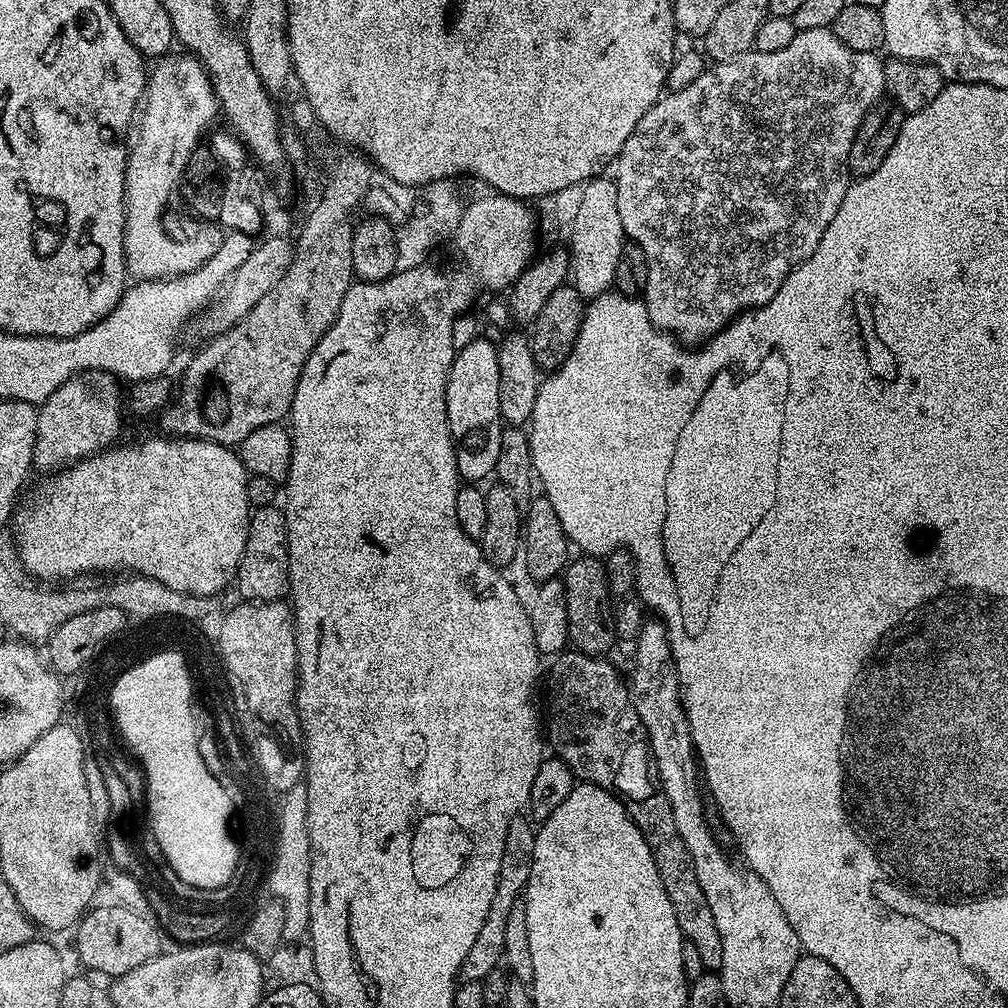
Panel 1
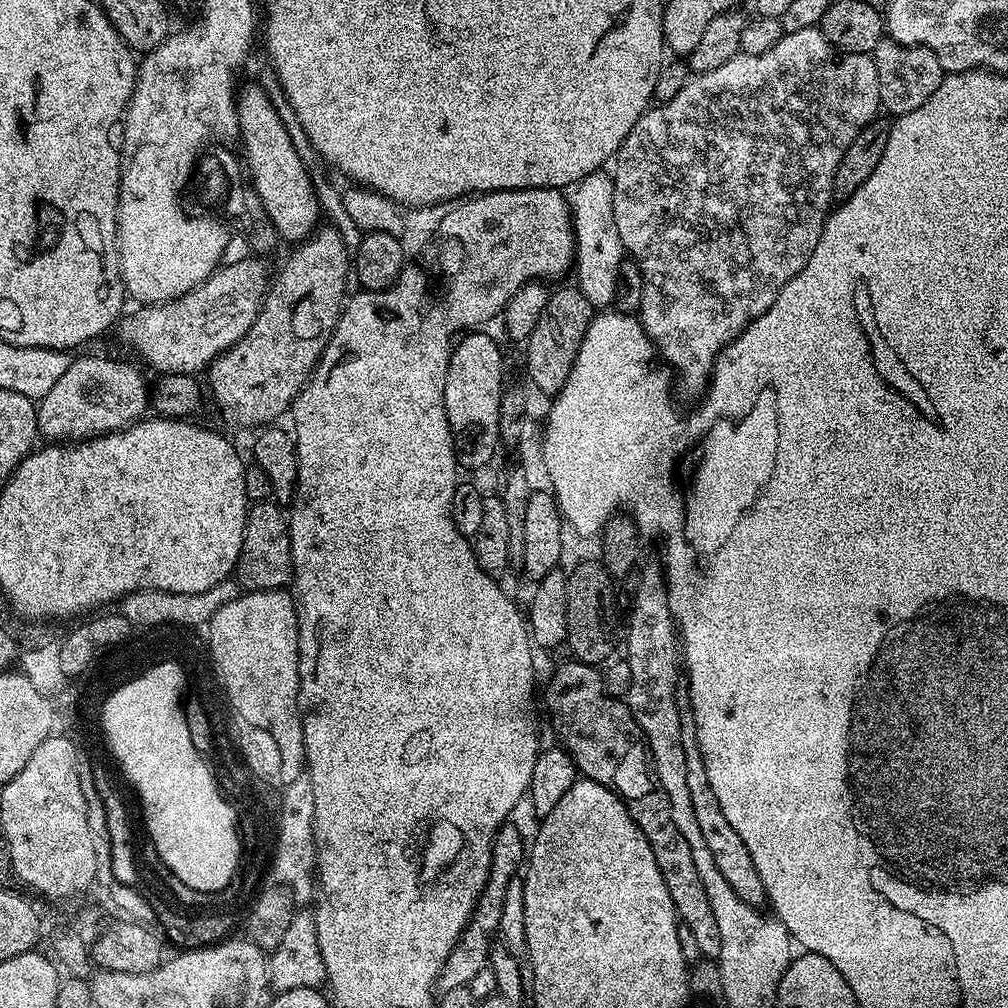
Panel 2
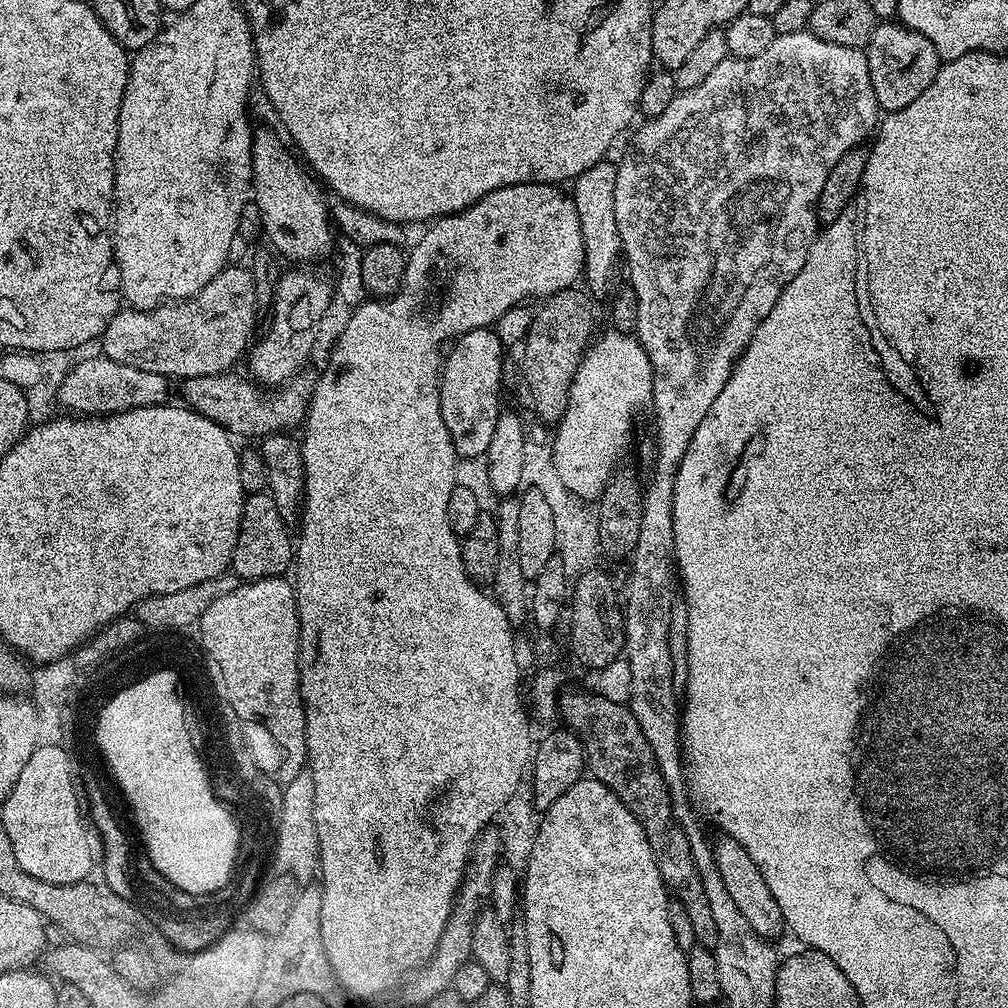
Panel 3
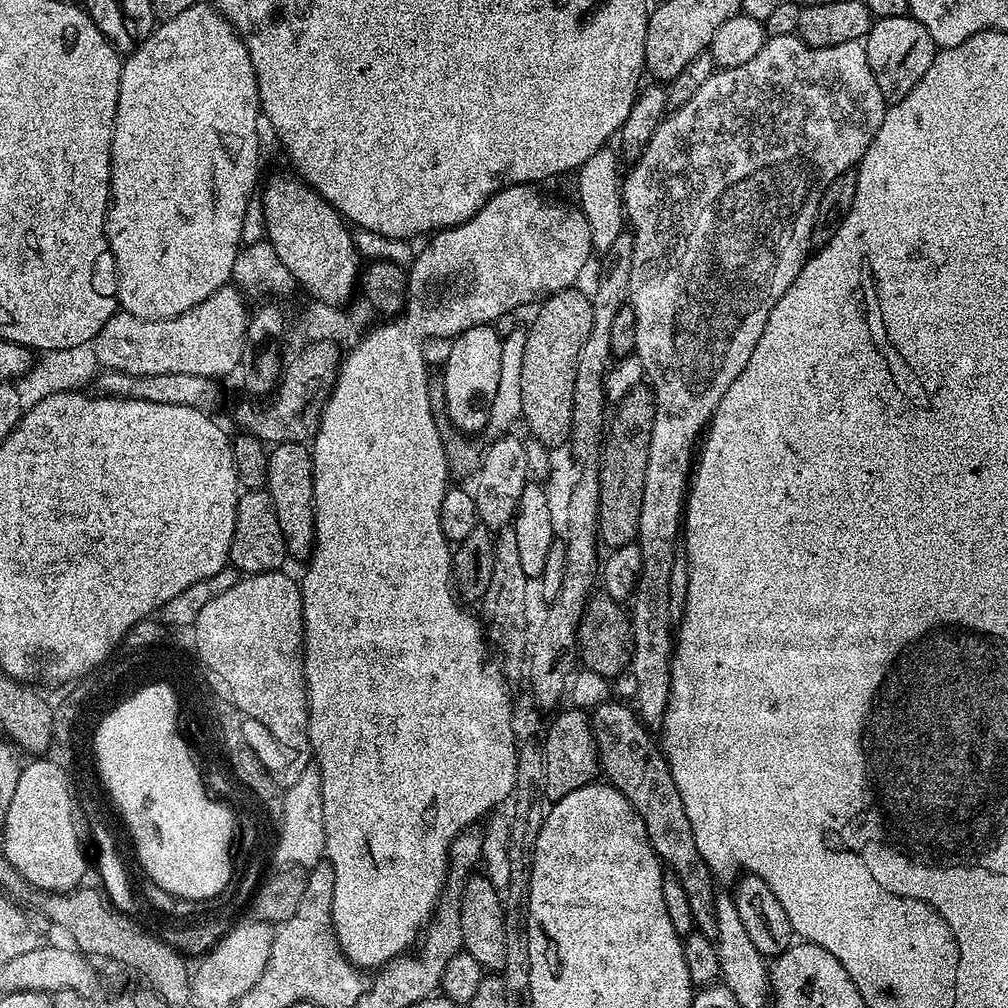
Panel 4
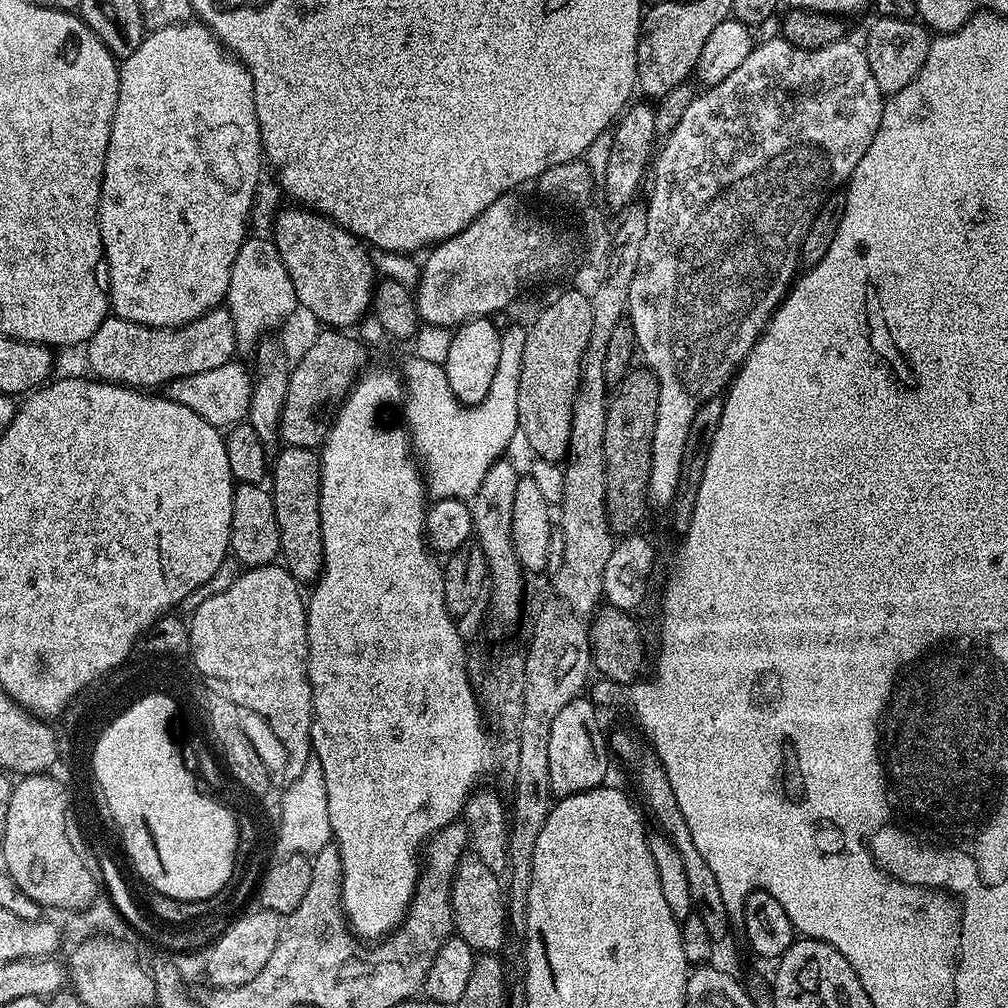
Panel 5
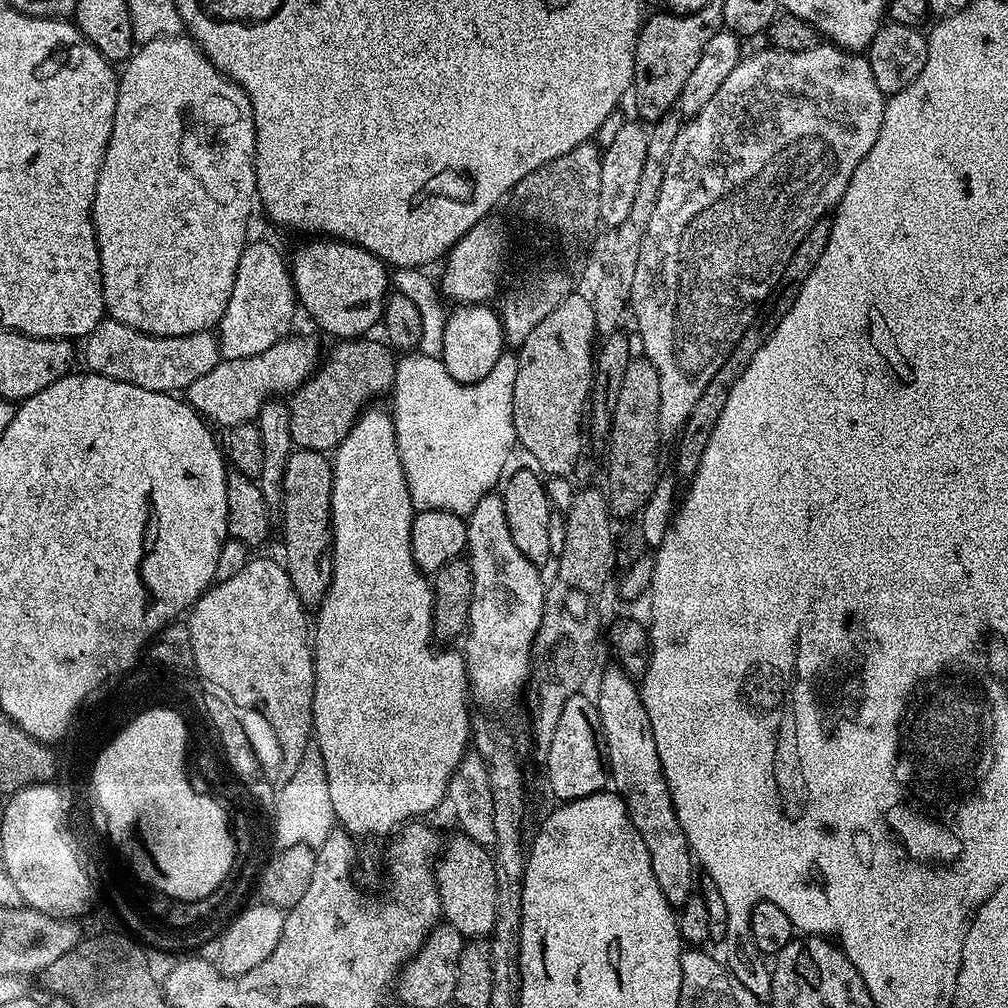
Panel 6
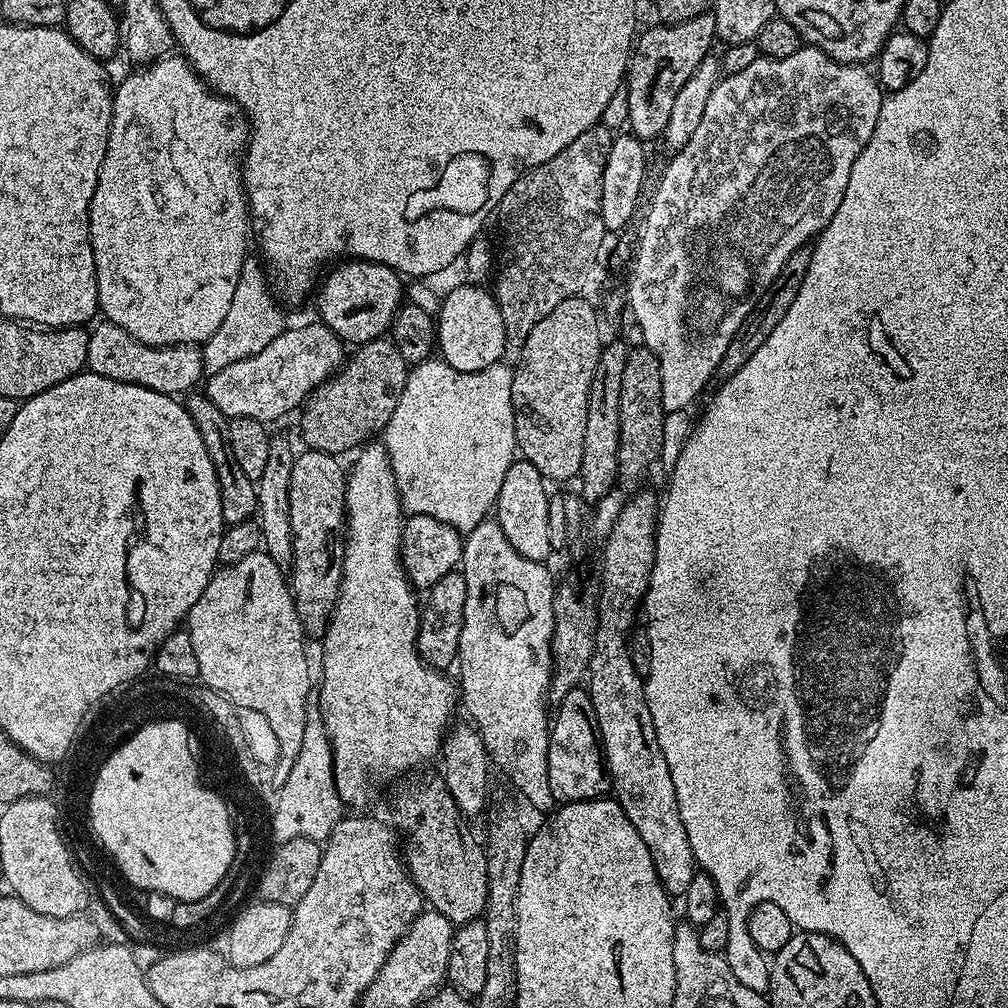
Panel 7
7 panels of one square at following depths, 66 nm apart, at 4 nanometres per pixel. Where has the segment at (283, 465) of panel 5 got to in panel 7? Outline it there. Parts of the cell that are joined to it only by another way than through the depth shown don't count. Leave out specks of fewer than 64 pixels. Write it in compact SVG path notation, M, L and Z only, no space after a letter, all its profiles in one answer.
M304 450L297 455L294 470L290 470L290 587L298 618L309 637L323 637L328 629L328 619L332 617L344 573L346 468L340 462L328 452Z

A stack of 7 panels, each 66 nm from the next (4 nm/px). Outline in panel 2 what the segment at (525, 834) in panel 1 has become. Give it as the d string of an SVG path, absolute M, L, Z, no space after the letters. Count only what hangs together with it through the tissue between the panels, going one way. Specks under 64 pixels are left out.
M505 823L492 840L492 869L480 900L476 903L476 910L468 922L468 928L460 936L460 941L454 946L450 958L446 958L446 966L442 966L440 975L436 977L436 987L441 993L455 988L467 988L471 985L474 974L478 970L488 967L488 956L494 947L502 919L502 901L506 899L506 890L517 879L516 867L523 865L526 860L526 836L512 825Z

